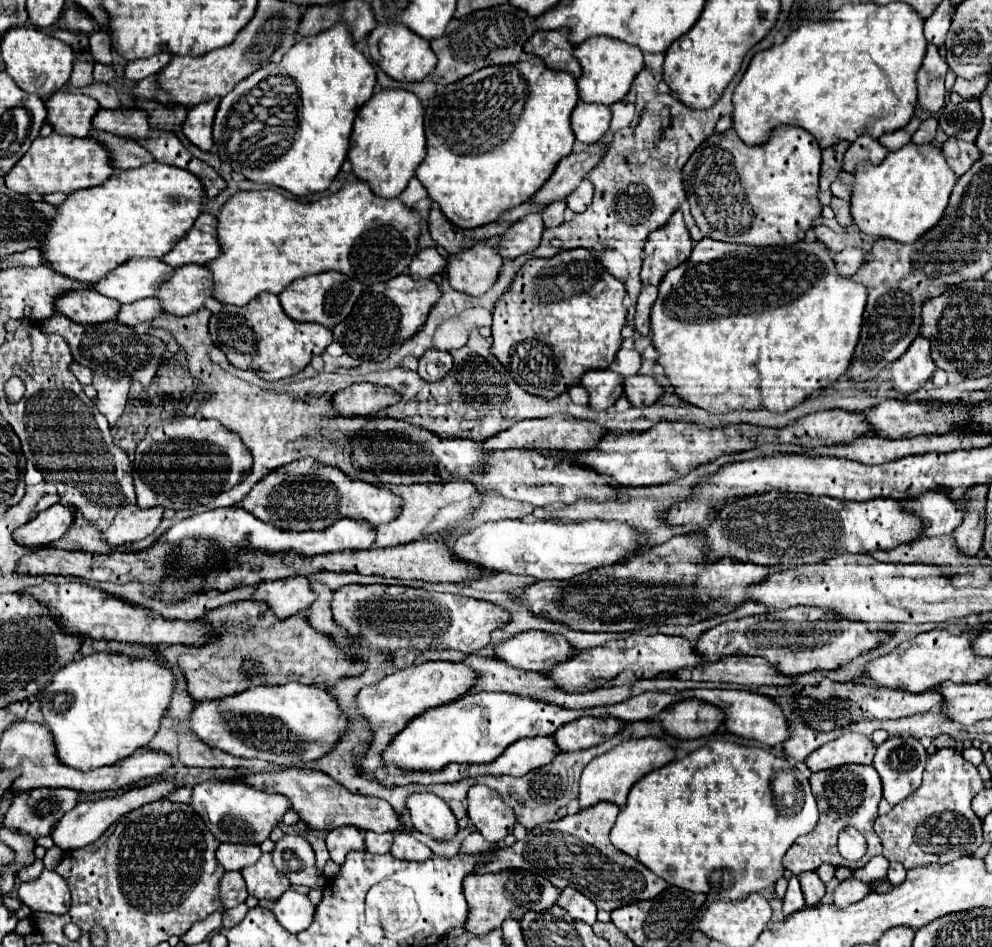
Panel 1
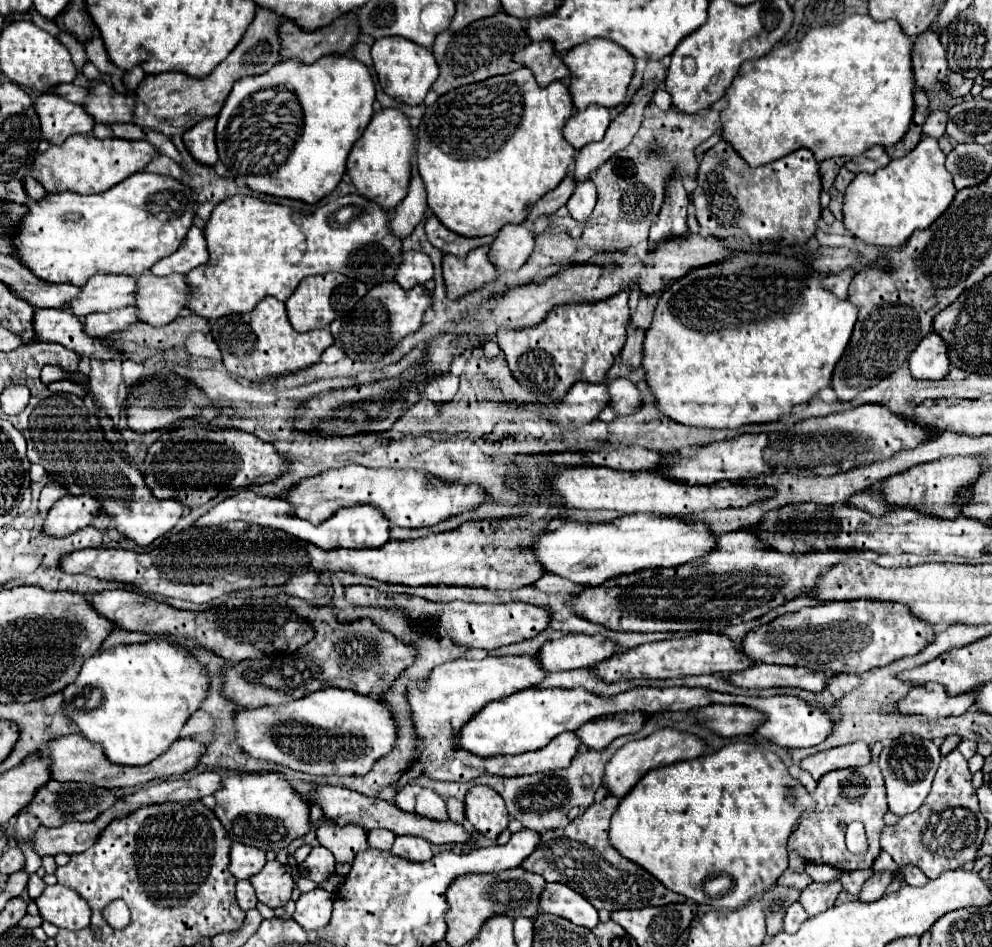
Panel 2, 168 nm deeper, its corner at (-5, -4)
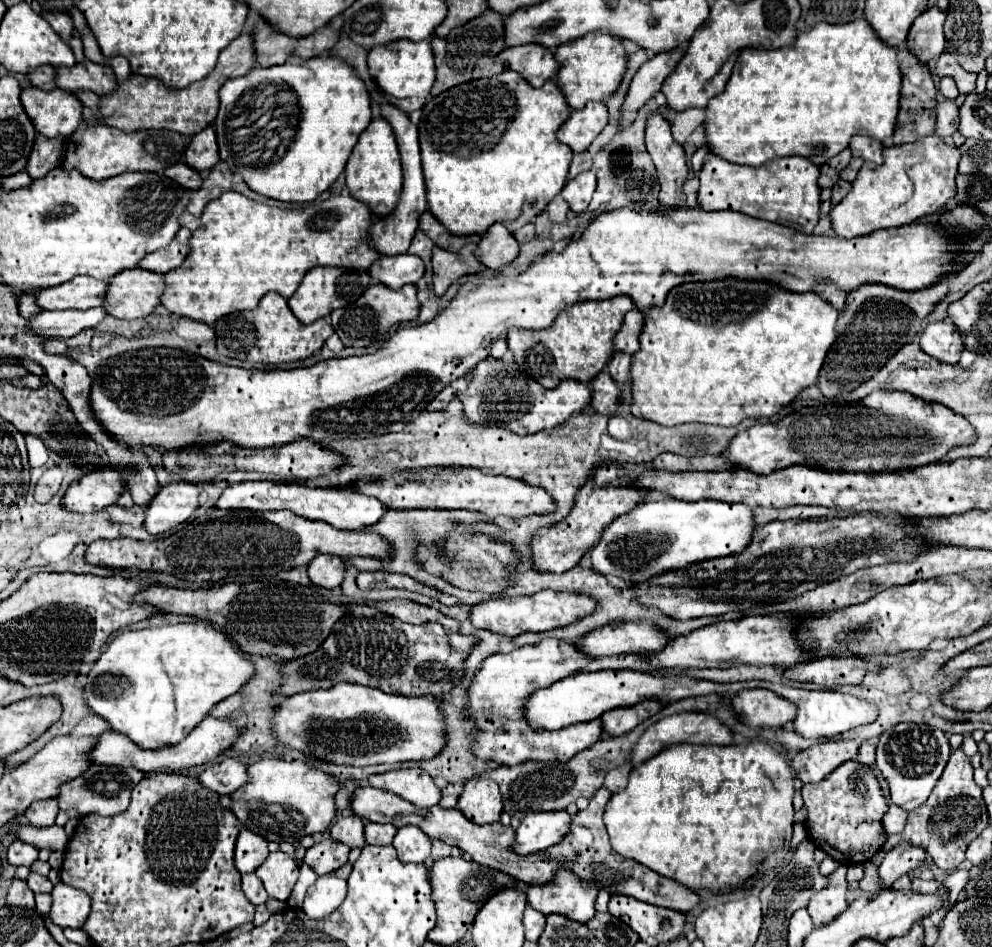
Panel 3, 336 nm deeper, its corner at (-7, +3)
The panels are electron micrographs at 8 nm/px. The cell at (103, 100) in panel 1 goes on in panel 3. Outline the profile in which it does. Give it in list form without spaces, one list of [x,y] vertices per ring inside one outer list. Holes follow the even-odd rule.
[[[42,66],[42,68],[34,70],[32,74],[28,74],[28,78],[38,88],[44,88],[44,90],[56,88],[56,68],[54,66]]]

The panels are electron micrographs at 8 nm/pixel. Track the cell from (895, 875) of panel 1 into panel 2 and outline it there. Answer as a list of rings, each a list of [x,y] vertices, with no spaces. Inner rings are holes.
[[[908,865],[908,867],[900,867],[900,873],[904,875],[906,883],[912,885],[912,887],[922,887],[928,883],[928,877],[914,865]]]

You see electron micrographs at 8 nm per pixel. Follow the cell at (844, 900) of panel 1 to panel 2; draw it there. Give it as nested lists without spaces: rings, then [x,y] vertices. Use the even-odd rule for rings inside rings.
[[[880,871],[880,873],[874,873],[862,887],[860,891],[860,901],[876,901],[884,895],[886,887],[892,883],[894,879],[894,873],[892,871]]]

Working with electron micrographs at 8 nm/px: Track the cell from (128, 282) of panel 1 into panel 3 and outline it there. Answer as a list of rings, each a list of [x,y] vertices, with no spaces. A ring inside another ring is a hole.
[[[76,276],[60,286],[40,290],[38,306],[42,306],[44,310],[90,310],[94,306],[102,306],[106,290],[106,280]]]

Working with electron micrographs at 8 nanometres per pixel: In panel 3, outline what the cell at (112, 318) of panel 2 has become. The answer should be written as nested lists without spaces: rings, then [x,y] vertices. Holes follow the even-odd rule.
[[[98,306],[92,310],[62,310],[62,312],[48,312],[30,318],[28,326],[48,338],[70,338],[74,334],[80,334],[82,330],[94,328],[102,318],[106,316],[106,308]]]

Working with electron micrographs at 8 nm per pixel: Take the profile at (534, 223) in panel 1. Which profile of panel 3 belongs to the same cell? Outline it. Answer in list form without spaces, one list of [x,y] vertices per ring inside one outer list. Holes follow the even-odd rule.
[[[500,222],[492,224],[488,232],[478,242],[476,258],[490,270],[500,270],[502,266],[510,264],[520,252],[520,242],[514,238],[512,232]]]

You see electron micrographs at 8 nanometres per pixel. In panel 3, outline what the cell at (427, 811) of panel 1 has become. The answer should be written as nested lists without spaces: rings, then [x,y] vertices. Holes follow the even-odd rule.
[[[408,768],[408,770],[392,770],[384,774],[376,774],[368,780],[370,786],[378,790],[386,790],[392,794],[398,794],[402,800],[430,808],[436,806],[442,798],[442,792],[434,786],[434,780],[430,774],[426,774],[420,768]]]

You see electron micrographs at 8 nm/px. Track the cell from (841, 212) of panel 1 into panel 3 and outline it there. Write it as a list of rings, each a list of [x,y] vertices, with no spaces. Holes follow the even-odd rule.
[[[838,180],[834,186],[832,186],[832,204],[838,204],[848,192],[850,192],[852,184],[846,182],[846,180]]]

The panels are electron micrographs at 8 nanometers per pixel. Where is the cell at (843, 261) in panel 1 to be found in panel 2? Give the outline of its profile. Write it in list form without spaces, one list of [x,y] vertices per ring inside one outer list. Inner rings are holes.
[[[846,269],[844,273],[836,273],[836,275],[828,275],[824,277],[824,289],[832,291],[838,299],[846,299],[848,297],[848,285],[854,277],[852,269]]]

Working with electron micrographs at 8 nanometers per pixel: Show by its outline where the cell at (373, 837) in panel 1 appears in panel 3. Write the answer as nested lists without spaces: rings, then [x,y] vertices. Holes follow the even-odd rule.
[[[366,822],[366,842],[368,844],[378,844],[378,846],[390,844],[394,834],[396,834],[396,828],[390,826],[390,824],[372,824],[372,822]]]

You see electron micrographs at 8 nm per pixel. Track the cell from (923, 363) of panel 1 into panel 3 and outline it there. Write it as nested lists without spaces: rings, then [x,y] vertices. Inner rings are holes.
[[[948,320],[928,324],[920,336],[920,348],[924,354],[946,362],[956,364],[960,360],[960,352],[964,350],[958,328],[954,328]]]

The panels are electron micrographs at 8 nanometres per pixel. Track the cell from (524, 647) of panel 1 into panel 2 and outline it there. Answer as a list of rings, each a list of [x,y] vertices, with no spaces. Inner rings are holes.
[[[566,635],[548,641],[540,649],[538,659],[546,671],[568,671],[594,667],[614,653],[618,653],[616,643],[602,635]]]

